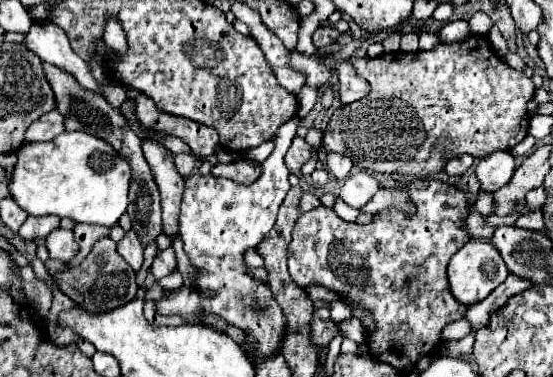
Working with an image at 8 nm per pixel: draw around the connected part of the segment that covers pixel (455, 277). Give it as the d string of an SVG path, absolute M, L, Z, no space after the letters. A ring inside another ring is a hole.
M470 239L460 251L456 251L456 255L448 263L450 291L464 305L472 305L472 303L486 299L506 277L508 277L508 269L504 265L502 257L494 249L494 245L488 241Z

